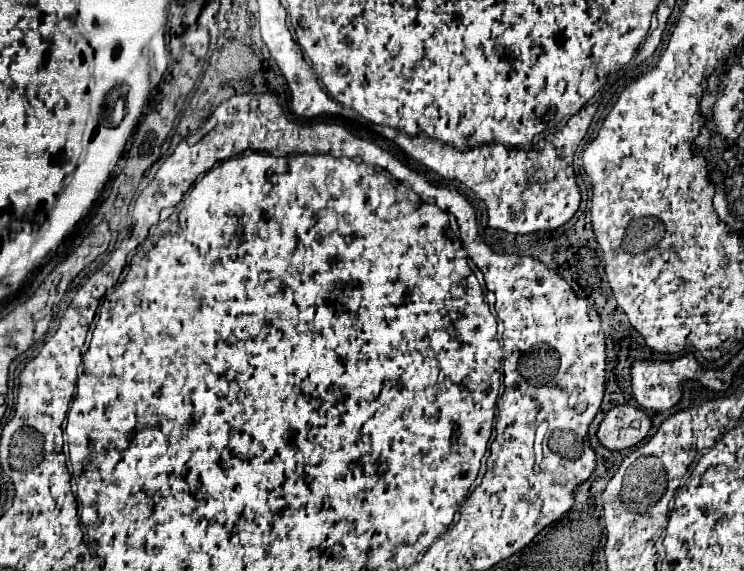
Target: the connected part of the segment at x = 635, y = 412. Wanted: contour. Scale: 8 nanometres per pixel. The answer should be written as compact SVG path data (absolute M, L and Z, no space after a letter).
M631 405L609 409L597 429L597 439L609 451L621 451L637 445L649 433L649 417Z

